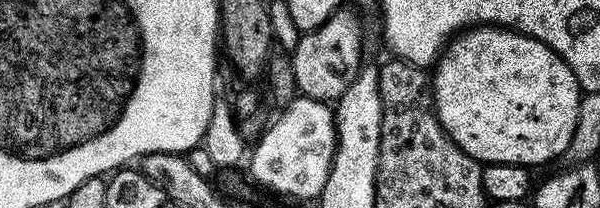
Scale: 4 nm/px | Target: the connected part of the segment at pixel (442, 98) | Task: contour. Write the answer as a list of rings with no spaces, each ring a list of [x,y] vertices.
[[[472,26],[460,31],[442,49],[437,63],[433,68],[433,107],[436,116],[439,117],[439,125],[447,132],[447,137],[454,142],[465,154],[472,156],[474,160],[482,162],[484,165],[490,164],[518,164],[532,166],[531,164],[543,164],[546,160],[551,160],[554,156],[562,157],[571,144],[571,139],[575,133],[575,119],[579,113],[579,97],[581,89],[578,80],[571,72],[567,61],[561,59],[548,44],[542,44],[534,36],[525,36],[521,32],[516,32],[510,28],[502,26]]]

